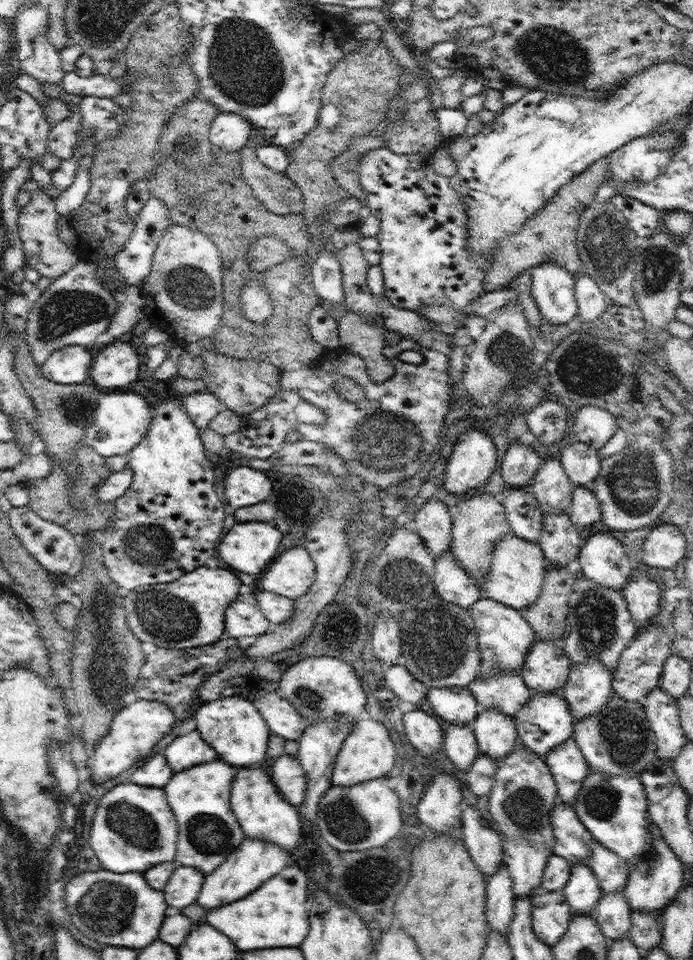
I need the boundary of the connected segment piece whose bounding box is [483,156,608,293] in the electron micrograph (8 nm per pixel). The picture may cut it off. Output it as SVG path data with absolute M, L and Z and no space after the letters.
M606 156L596 160L583 173L577 174L566 185L561 186L560 190L547 200L544 208L528 218L519 232L505 236L503 241L499 242L494 265L486 273L484 292L492 292L513 283L520 272L548 262L556 262L577 278L582 272L583 263L578 256L576 233L579 230L582 213L595 199L598 188L604 184L607 176Z

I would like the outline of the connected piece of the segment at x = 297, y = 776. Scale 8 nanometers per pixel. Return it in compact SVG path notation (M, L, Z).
M280 756L269 774L277 790L291 805L300 805L303 802L307 778L296 756Z

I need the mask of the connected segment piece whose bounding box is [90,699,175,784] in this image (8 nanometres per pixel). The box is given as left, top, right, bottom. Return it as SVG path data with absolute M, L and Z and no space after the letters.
M138 699L113 716L108 732L98 741L94 750L90 752L93 762L91 779L102 784L116 778L122 771L131 770L136 762L140 762L146 754L150 756L152 746L158 744L171 732L174 726L175 714L165 704L157 700Z

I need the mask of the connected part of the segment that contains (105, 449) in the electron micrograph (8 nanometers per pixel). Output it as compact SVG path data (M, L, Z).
M125 389L111 390L104 392L97 400L97 407L94 413L94 422L86 429L82 444L91 446L97 454L103 457L127 456L135 446L145 440L149 426L153 419L153 406L146 399Z

